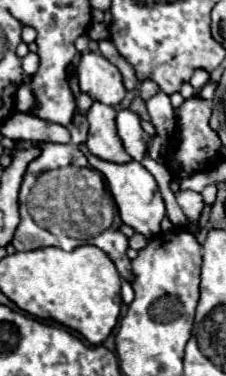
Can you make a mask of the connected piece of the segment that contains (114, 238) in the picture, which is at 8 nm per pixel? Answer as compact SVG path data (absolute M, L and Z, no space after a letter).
M106 229L104 233L100 233L98 237L88 239L88 243L100 247L118 267L120 275L128 281L132 281L132 273L130 273L130 259L126 255L128 249L128 237L124 237L118 229Z

